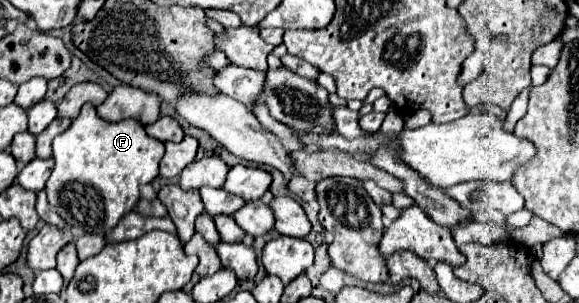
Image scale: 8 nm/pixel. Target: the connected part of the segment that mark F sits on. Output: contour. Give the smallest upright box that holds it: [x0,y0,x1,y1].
[46,104,164,234]

